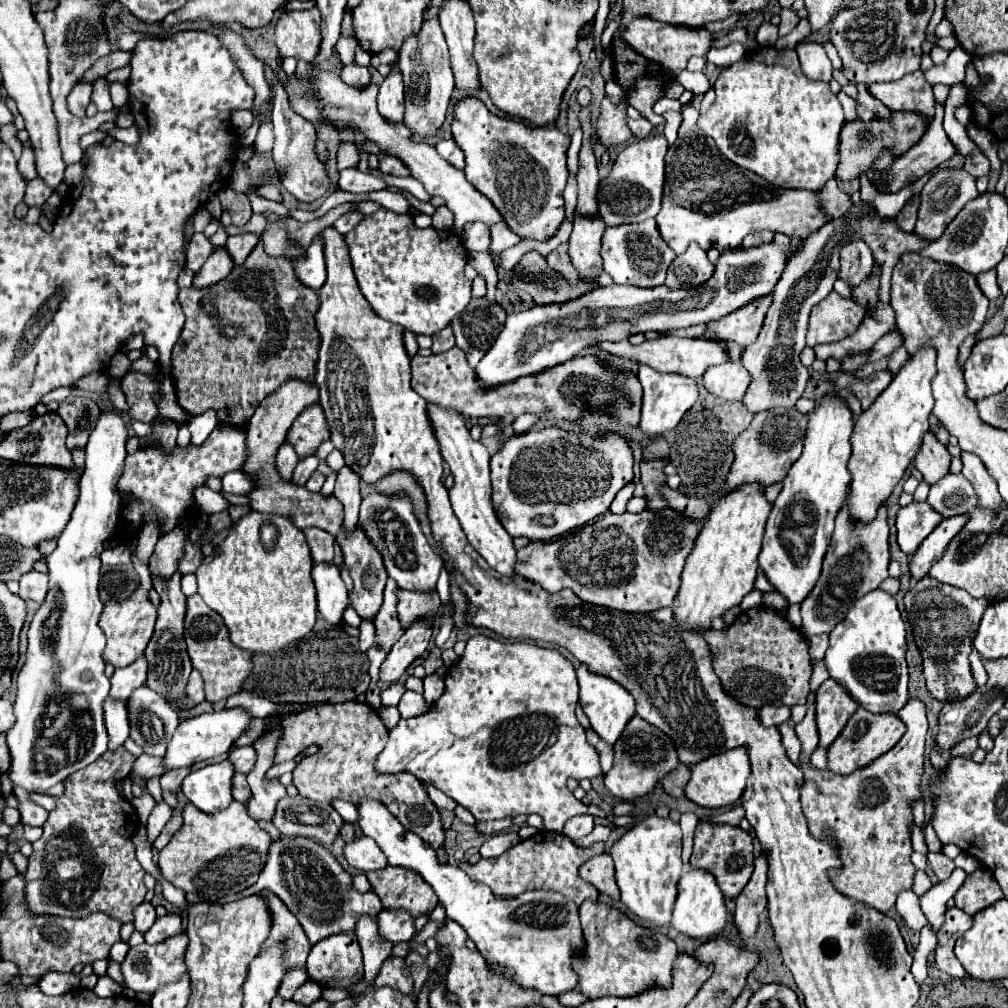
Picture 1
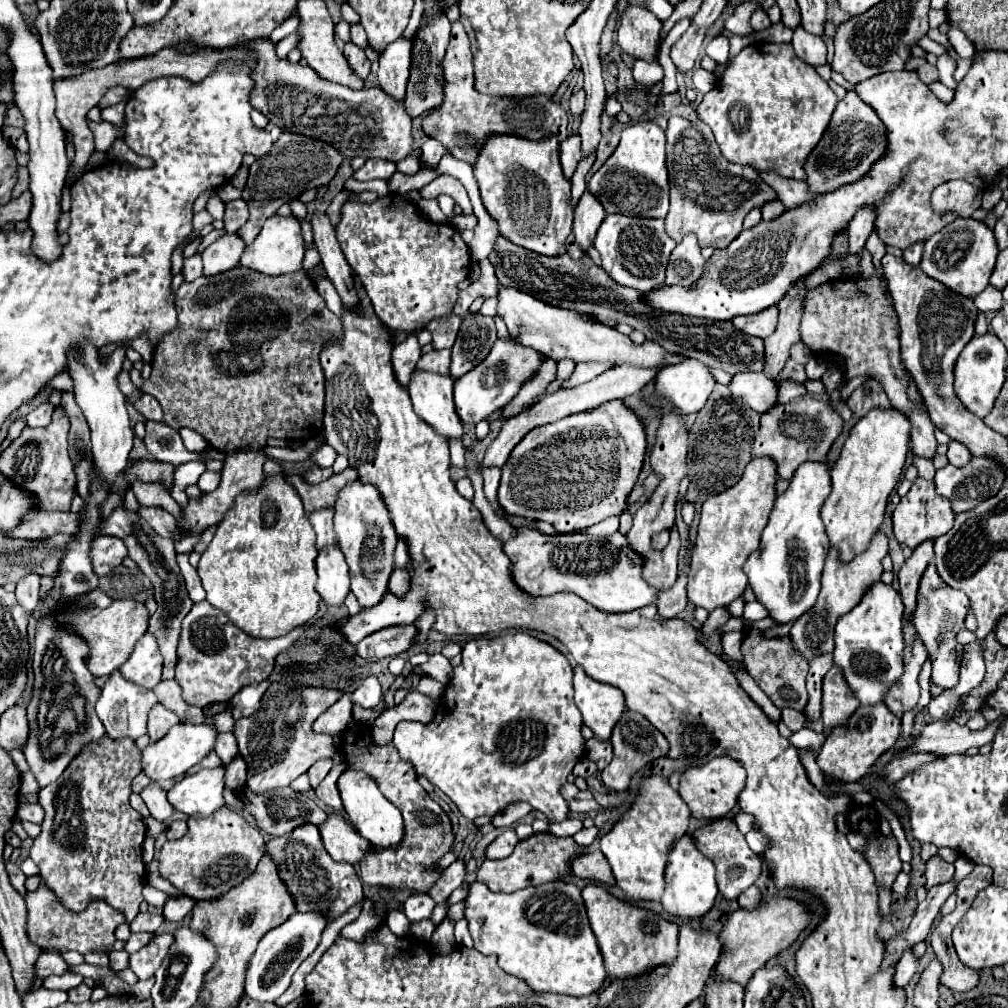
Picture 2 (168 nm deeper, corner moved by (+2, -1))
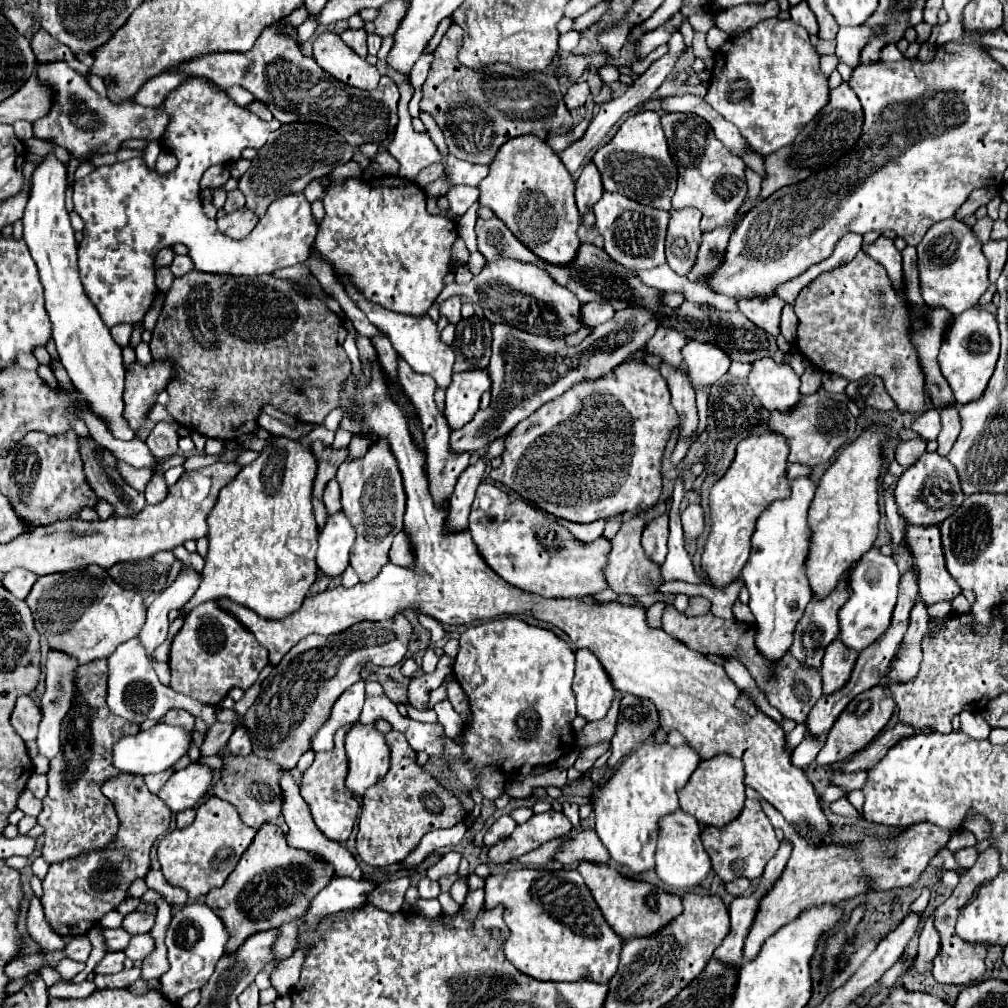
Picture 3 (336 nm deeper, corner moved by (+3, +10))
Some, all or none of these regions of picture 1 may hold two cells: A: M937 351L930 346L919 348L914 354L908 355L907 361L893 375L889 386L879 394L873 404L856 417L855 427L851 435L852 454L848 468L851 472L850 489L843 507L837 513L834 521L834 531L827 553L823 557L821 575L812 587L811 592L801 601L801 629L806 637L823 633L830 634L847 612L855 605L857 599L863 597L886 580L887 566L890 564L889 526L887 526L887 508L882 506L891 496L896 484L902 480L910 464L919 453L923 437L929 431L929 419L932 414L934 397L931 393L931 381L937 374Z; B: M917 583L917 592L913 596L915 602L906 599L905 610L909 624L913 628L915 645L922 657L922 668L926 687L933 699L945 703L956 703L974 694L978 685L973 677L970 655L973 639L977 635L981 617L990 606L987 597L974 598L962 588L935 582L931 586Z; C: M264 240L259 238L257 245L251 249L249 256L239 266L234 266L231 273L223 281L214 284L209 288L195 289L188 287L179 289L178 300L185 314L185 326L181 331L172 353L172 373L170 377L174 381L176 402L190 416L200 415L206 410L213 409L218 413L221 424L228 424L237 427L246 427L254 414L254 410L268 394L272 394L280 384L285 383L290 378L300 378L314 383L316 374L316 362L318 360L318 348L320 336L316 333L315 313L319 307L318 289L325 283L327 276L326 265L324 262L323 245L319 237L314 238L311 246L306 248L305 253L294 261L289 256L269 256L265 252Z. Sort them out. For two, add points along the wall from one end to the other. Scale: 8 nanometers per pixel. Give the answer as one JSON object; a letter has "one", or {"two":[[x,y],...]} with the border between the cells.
{"A":{"two":[[847,500],[848,513],[859,521],[871,519],[876,510],[881,506]]},"B":"one","C":{"two":[[292,261],[294,275],[304,285],[316,290]]}}

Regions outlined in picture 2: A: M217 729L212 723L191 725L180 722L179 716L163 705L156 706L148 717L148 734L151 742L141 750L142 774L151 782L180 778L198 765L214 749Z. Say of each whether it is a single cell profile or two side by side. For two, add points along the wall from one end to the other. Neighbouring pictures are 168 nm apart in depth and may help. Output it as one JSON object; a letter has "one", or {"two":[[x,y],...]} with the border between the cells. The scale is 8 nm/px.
{"A":{"two":[[179,722],[163,736],[152,742]]}}

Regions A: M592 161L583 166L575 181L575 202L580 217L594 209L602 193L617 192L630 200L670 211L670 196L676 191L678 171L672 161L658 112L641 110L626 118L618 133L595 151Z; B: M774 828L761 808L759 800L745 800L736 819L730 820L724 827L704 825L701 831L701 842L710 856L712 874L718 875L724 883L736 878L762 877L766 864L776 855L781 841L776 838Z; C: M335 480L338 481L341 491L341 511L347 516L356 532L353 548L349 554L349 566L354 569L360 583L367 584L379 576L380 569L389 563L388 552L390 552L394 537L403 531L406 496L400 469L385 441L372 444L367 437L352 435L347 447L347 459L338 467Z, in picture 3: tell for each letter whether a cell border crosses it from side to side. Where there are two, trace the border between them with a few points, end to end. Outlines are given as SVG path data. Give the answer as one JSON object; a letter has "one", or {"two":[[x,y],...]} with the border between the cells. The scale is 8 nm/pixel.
{"A":{"two":[[591,161],[599,173],[604,190]]},"B":"one","C":{"two":[[371,443],[364,454],[357,458],[347,459]]}}

